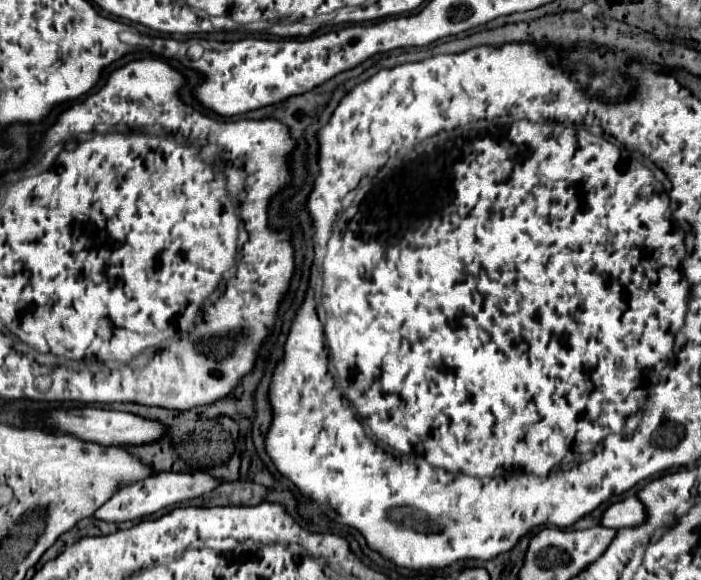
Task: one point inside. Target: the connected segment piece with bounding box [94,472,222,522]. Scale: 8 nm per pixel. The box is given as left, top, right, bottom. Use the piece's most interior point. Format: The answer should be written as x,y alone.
148,496

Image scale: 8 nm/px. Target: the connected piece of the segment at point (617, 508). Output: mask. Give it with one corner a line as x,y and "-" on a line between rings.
628,496
616,504
610,504
602,518
600,518
600,524
606,526
606,528
628,528
628,526
638,526
646,520
646,512
644,512
644,506
638,502
638,498
634,496

